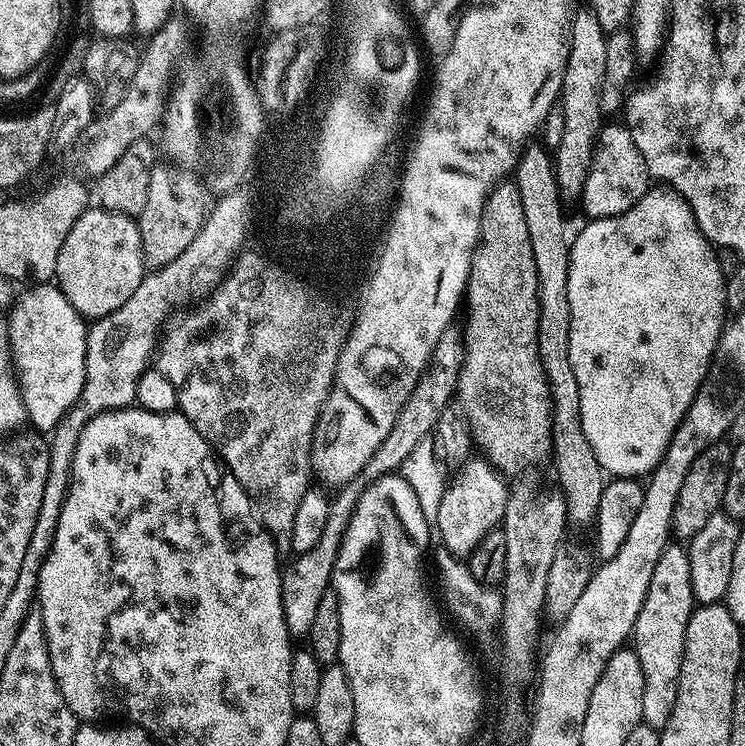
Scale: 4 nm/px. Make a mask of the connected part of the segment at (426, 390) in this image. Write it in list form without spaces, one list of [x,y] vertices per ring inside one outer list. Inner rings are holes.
[[[454,328],[444,331],[435,347],[432,359],[425,368],[424,373],[418,378],[410,398],[402,406],[398,418],[394,418],[394,426],[390,426],[390,434],[382,438],[382,446],[374,450],[370,462],[350,478],[339,489],[340,492],[330,500],[330,515],[326,517],[326,526],[322,530],[322,538],[318,538],[317,544],[311,550],[306,550],[293,555],[286,567],[280,573],[280,585],[282,586],[282,614],[286,620],[288,634],[293,638],[307,637],[310,625],[314,623],[314,613],[318,610],[318,602],[322,602],[322,594],[330,590],[332,583],[332,567],[338,558],[340,543],[344,537],[344,531],[348,528],[348,522],[352,517],[352,511],[356,509],[356,503],[361,493],[377,480],[379,476],[387,476],[395,473],[406,462],[410,450],[418,446],[418,442],[429,439],[430,433],[437,427],[439,416],[444,409],[449,407],[450,401],[456,395],[456,382],[460,377],[460,368],[463,364],[464,345],[461,333]]]

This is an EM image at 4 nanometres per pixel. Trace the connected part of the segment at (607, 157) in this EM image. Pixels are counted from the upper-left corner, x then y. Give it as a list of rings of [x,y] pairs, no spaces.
[[[605,123],[596,140],[590,174],[586,174],[586,186],[579,198],[579,203],[584,204],[585,217],[601,220],[622,214],[637,204],[647,194],[649,187],[646,158],[642,158],[642,150],[638,150],[628,127],[623,123]]]

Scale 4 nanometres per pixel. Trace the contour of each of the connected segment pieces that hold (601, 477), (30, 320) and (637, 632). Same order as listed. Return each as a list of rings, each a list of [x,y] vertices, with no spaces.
[[[536,142],[529,143],[520,154],[516,163],[514,182],[518,186],[518,194],[522,194],[522,214],[526,214],[526,230],[530,230],[530,250],[534,250],[534,270],[538,270],[538,348],[540,361],[548,376],[548,384],[552,387],[552,456],[556,460],[556,480],[558,491],[564,495],[568,519],[572,524],[591,525],[598,514],[598,502],[602,502],[602,490],[606,483],[604,467],[594,454],[594,446],[590,446],[590,438],[582,430],[580,421],[580,395],[578,382],[574,378],[574,370],[570,366],[568,351],[570,350],[570,298],[568,297],[568,275],[570,274],[570,254],[572,253],[573,233],[568,233],[568,220],[564,217],[565,205],[562,203],[560,187],[556,181],[556,169],[553,157]]]
[[[36,282],[31,285],[29,292],[24,292],[15,297],[14,303],[11,305],[8,316],[8,344],[10,349],[10,359],[14,365],[16,373],[16,381],[20,383],[20,397],[24,400],[24,405],[28,411],[28,418],[31,427],[41,434],[51,433],[53,428],[58,426],[58,422],[70,410],[70,406],[74,406],[74,402],[78,398],[78,394],[82,394],[82,386],[86,378],[86,342],[88,341],[89,325],[86,323],[85,317],[78,314],[78,310],[74,310],[74,306],[70,306],[70,302],[66,302],[66,298],[60,293],[59,287],[52,282]]]
[[[680,542],[669,543],[654,566],[650,590],[642,602],[642,610],[632,628],[630,637],[638,662],[642,666],[642,721],[657,730],[670,722],[676,701],[676,683],[679,680],[680,659],[684,652],[684,638],[688,620],[696,599],[690,586],[690,560],[687,547]]]

